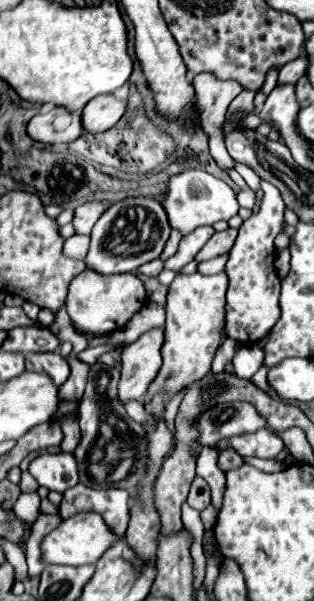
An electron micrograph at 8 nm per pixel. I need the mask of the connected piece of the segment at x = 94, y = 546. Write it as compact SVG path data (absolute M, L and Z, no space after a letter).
M81 512L63 520L53 532L41 540L41 562L43 564L61 564L61 566L83 566L95 564L101 554L117 540L113 532L105 526L103 518L95 512Z

